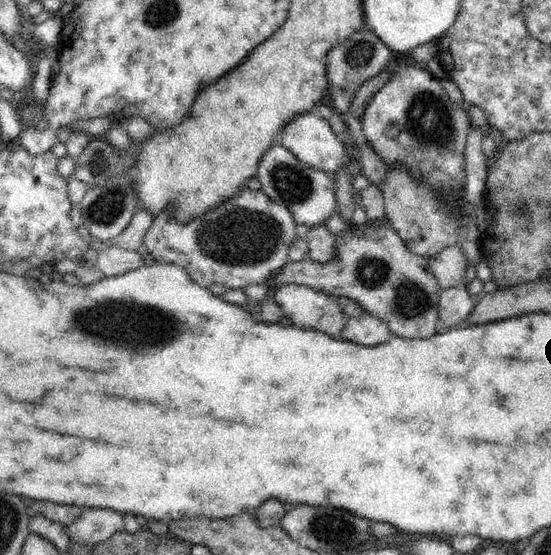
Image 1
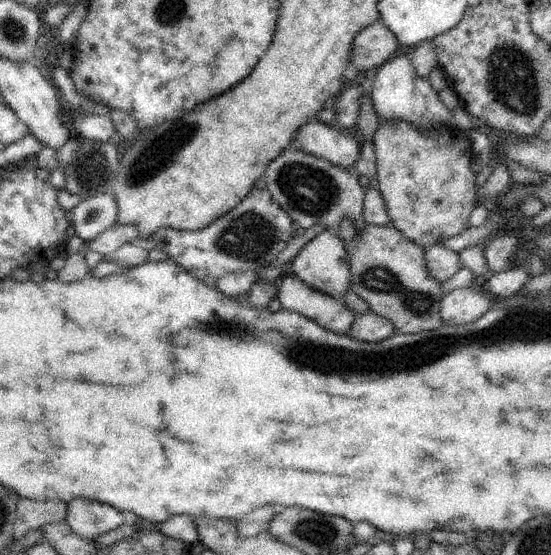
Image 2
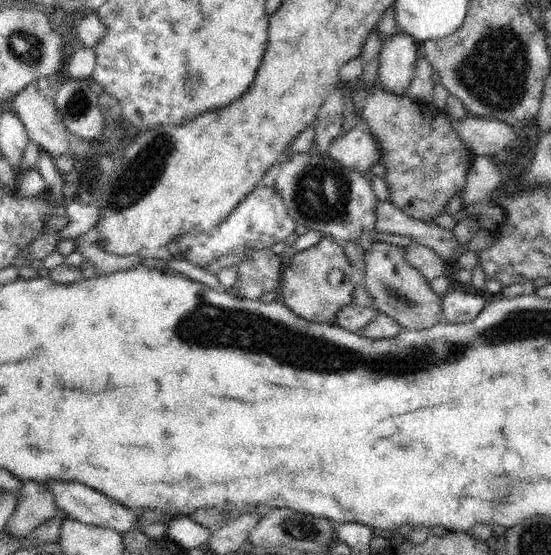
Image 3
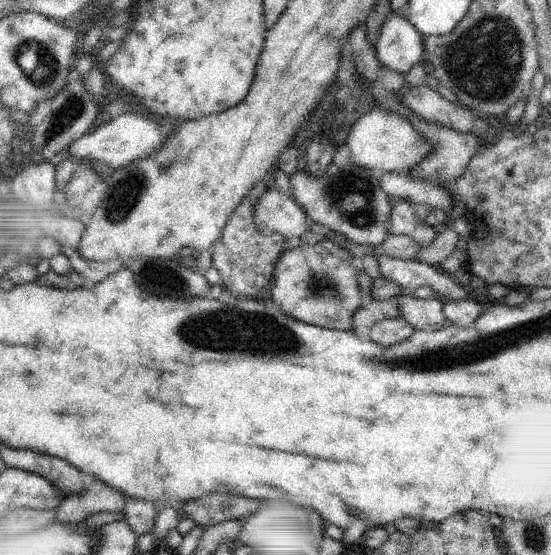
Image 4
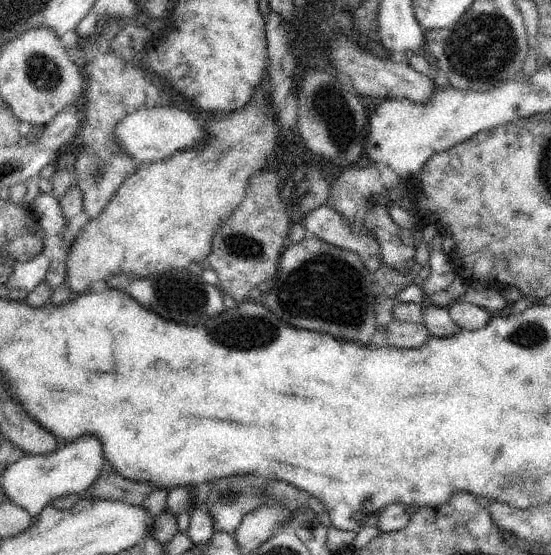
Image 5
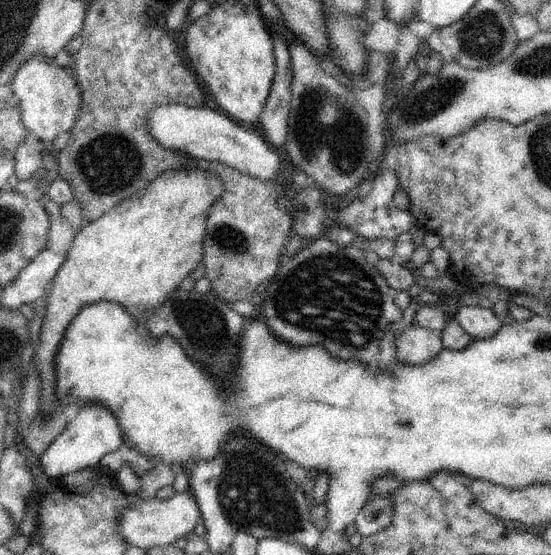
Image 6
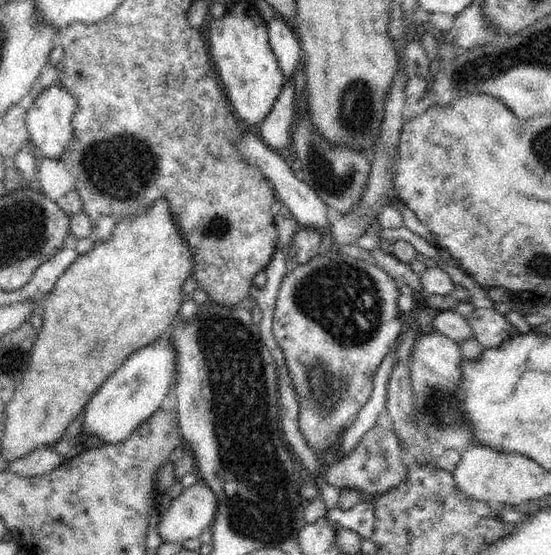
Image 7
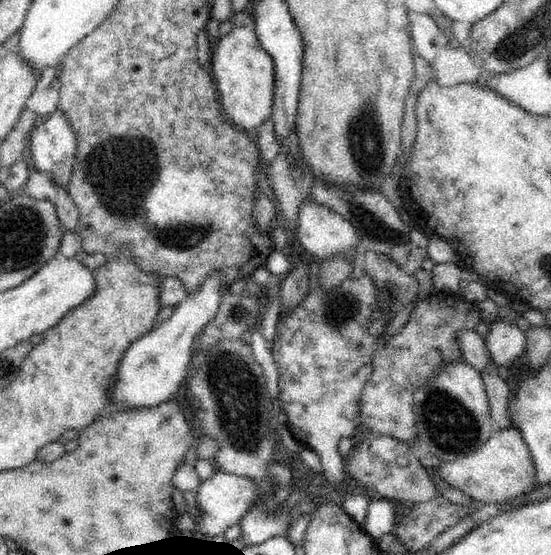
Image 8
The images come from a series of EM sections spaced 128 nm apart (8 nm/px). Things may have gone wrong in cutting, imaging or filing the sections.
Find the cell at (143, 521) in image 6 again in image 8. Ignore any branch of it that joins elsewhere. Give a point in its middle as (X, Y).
(223, 500)

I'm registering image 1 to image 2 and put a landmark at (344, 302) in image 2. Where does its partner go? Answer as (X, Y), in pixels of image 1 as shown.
(351, 300)

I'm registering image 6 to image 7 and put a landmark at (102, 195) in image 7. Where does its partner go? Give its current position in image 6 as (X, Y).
(98, 195)

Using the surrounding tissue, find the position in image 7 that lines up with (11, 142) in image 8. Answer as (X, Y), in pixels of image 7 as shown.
(14, 139)

